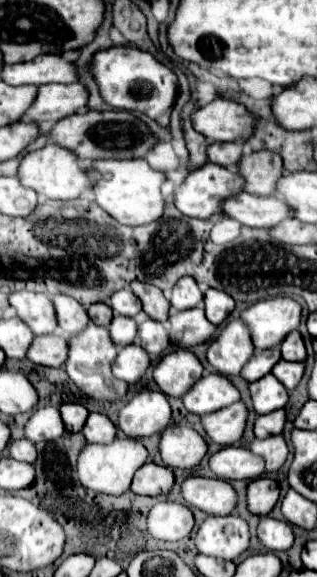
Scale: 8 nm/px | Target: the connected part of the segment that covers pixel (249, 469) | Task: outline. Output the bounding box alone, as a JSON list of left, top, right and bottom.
[209,446,265,480]

